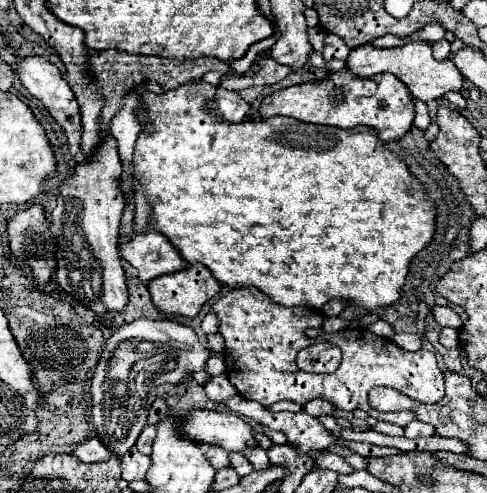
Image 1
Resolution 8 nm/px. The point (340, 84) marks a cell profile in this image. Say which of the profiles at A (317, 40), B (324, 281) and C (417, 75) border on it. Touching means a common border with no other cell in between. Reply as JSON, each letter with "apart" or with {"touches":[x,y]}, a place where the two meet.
{"A":"apart","B":{"touches":[327,124]},"C":{"touches":[376,74]}}

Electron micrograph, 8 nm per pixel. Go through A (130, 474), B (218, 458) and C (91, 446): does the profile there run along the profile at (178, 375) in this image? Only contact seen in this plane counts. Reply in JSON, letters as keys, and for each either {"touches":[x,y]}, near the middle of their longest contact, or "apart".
{"A":{"touches":[127,452]},"B":"apart","C":{"touches":[107,445]}}

